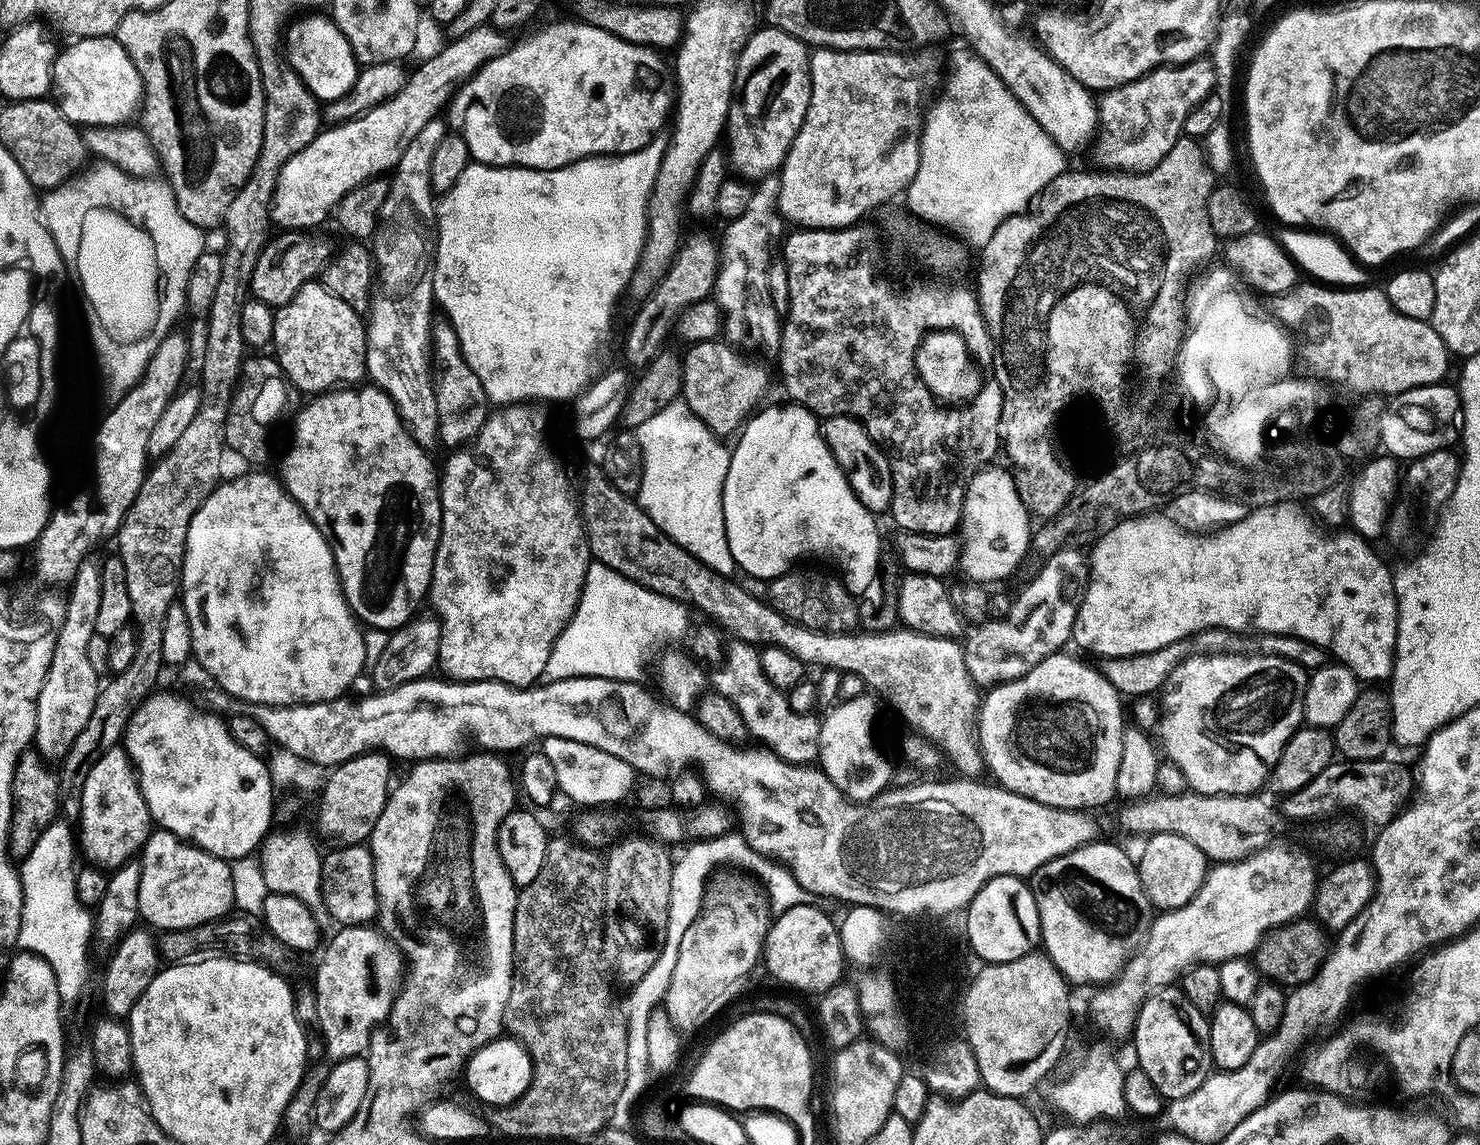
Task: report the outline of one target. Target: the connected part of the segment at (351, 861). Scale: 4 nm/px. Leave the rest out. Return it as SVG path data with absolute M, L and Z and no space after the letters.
M359 844L336 846L333 852L325 851L320 861L320 898L325 908L340 926L367 925L378 916L376 887L374 886L374 862L372 849Z

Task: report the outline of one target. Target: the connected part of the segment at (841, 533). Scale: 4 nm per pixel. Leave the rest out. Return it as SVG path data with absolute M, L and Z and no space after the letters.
M795 402L763 408L749 416L738 433L740 441L736 448L734 444L731 449L732 457L722 494L726 542L737 569L748 576L771 582L787 573L795 565L792 563L803 556L825 556L840 567L838 576L849 594L860 598L866 586L878 580L880 532L876 529L877 517L858 502L834 454L830 454L826 446L822 424L817 417L803 404Z

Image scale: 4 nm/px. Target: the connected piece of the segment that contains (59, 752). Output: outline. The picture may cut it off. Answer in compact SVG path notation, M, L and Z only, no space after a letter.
M85 562L76 571L76 578L70 585L70 591L72 593L66 596L64 618L60 621L56 632L56 645L50 670L38 694L34 748L48 762L63 761L74 738L82 734L82 726L86 726L102 687L101 677L96 675L90 658L87 657L87 644L91 636L96 634L98 605L102 599L99 567L95 563L92 565L92 562Z

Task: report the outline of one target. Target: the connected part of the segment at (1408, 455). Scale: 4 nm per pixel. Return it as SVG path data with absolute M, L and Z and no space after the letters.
M1447 383L1427 384L1397 393L1387 401L1381 417L1381 447L1398 460L1412 461L1434 451L1449 449L1460 438L1459 391Z

